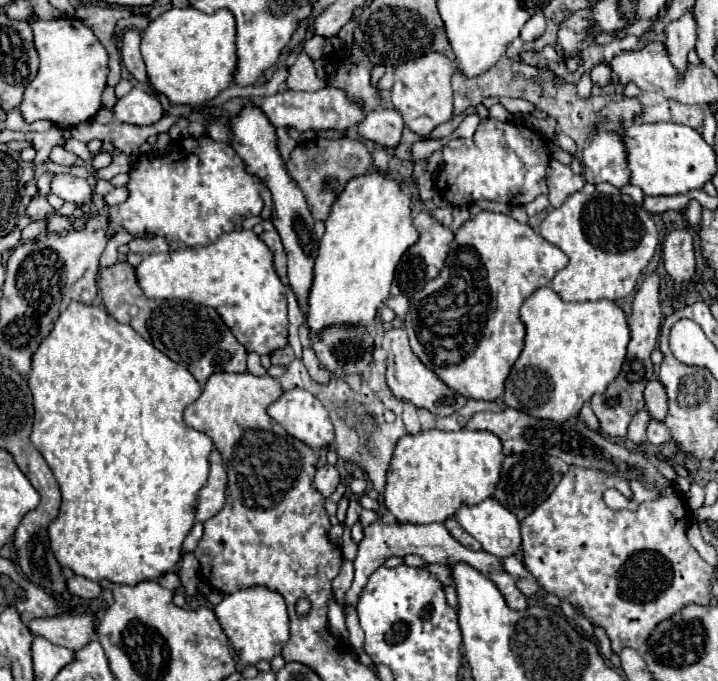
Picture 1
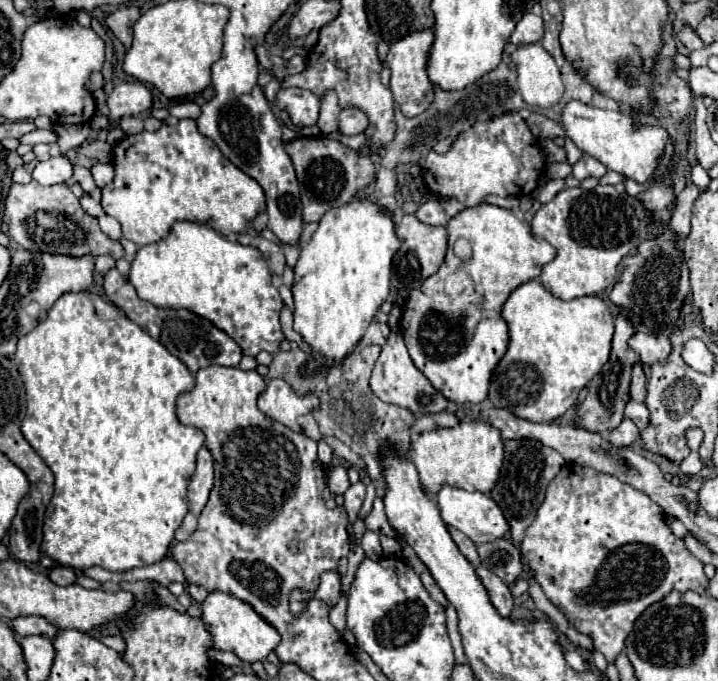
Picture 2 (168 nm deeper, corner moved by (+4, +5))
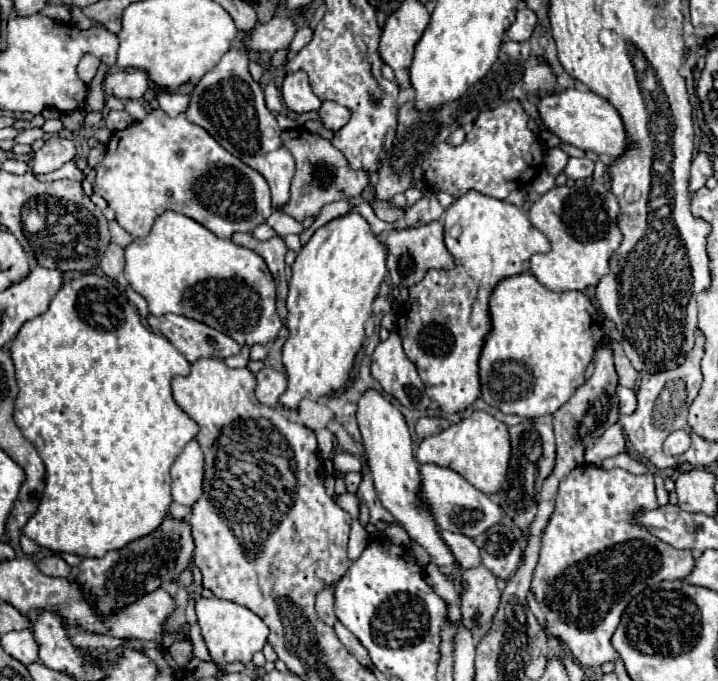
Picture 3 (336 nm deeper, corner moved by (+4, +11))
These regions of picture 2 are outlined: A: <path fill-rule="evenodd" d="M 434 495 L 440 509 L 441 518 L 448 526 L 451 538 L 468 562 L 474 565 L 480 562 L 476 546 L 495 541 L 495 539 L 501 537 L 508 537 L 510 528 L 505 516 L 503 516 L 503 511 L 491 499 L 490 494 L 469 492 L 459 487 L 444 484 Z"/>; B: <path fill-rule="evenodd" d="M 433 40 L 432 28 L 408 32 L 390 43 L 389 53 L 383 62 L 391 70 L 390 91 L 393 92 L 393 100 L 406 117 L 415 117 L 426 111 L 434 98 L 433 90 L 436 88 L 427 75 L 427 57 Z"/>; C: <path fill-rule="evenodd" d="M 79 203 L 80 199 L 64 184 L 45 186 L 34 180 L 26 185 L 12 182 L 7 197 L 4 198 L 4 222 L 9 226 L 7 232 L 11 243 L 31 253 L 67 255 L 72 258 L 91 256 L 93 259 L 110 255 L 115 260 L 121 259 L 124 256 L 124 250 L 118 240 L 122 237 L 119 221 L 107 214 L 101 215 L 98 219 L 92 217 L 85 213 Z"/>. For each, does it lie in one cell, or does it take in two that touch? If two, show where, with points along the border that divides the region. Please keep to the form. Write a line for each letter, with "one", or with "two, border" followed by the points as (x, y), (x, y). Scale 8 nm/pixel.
A: two, border (448, 526), (454, 526), (460, 530), (475, 546)
B: one
C: two, border (98, 219), (97, 222), (100, 228), (110, 238), (117, 240)

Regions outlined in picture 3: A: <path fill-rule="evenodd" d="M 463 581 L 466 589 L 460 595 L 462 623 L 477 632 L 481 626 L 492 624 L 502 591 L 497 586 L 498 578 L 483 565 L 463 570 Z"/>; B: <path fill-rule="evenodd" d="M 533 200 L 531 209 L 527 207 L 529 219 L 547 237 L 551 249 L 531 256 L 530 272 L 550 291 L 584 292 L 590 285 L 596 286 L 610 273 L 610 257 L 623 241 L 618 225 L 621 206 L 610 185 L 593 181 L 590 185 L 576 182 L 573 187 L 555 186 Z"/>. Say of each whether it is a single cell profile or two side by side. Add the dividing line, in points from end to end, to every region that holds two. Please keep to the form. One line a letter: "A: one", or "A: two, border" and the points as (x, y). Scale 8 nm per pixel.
A: one
B: one

